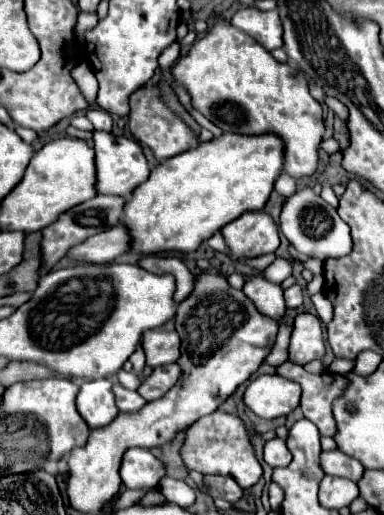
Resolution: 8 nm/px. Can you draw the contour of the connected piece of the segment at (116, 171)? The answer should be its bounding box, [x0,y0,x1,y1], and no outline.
[94,130,150,198]

